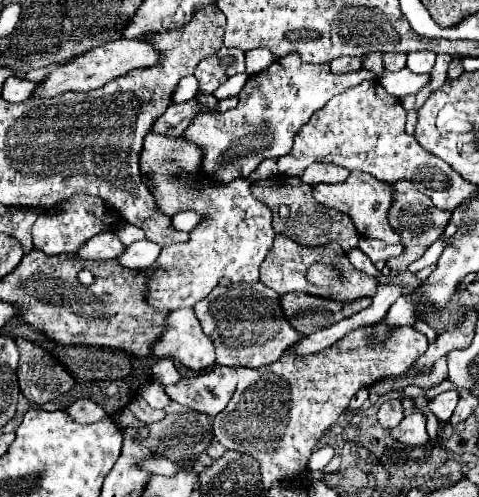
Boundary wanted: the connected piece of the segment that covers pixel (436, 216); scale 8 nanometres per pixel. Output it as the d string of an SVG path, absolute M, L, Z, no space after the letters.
M405 179L397 181L393 185L393 197L395 197L395 201L393 201L393 207L389 209L389 223L399 233L399 237L405 245L405 253L401 257L389 259L387 265L389 265L391 271L405 271L413 261L417 261L429 249L431 243L435 243L441 237L441 233L445 231L445 225L449 223L451 213L449 211L439 211L427 195L417 191L413 187L413 183L409 183Z

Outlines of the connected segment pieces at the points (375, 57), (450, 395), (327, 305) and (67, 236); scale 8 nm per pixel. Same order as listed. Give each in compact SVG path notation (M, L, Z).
M375 51L375 53L369 53L369 55L365 55L363 57L363 65L361 67L365 67L365 69L369 69L369 71L373 71L373 73L377 73L377 77L385 71L383 69L383 61L381 61L381 53L379 51Z
M445 391L445 393L429 399L429 409L435 413L435 417L437 417L439 421L447 423L449 417L453 415L453 409L455 409L457 401L459 401L457 391Z
M283 293L279 295L279 301L289 325L293 325L293 329L297 329L297 333L301 333L303 337L355 315L371 303L371 299L367 297L353 303L337 303L309 293Z
M79 195L73 197L65 203L59 205L63 209L63 213L47 217L41 215L33 225L33 245L43 251L45 255L59 255L59 253L73 253L77 251L85 241L89 241L89 237L105 231L105 229L115 229L113 225L119 223L119 215L115 211L111 211L109 207L105 207L105 203L97 197L89 197L89 195Z

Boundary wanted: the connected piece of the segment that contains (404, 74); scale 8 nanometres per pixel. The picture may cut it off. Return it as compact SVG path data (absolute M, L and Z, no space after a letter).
M401 69L397 73L387 73L385 71L379 77L379 83L389 95L403 101L407 95L415 95L423 85L427 85L429 83L427 79L429 79L427 75L415 75L409 69Z

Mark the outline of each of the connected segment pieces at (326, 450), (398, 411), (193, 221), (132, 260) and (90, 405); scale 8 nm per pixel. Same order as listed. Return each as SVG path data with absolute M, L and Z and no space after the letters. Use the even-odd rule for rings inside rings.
M321 447L319 451L315 451L311 457L309 457L309 461L307 461L307 469L309 471L321 471L331 459L335 457L335 449L333 447Z
M389 399L389 401L383 401L381 407L379 407L379 413L377 413L377 419L381 423L383 429L393 429L397 427L397 423L401 423L403 419L403 407L401 407L401 399Z
M183 211L179 213L179 219L173 219L173 227L179 231L191 231L195 225L199 225L203 221L201 213L193 213L193 211Z
M149 239L137 241L129 247L125 247L125 253L121 253L121 257L117 257L119 265L133 269L133 271L143 271L149 265L153 265L153 261L159 255L159 247L155 247Z
M89 399L75 401L73 405L67 407L67 413L73 421L79 421L79 423L93 423L93 421L99 421L101 417L105 417L105 411Z

